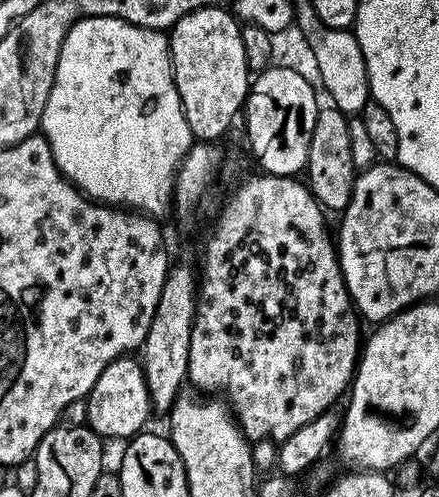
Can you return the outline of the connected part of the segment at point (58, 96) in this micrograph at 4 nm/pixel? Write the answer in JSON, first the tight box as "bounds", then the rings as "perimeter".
{"bounds":[40,17,196,219],"perimeter":[[[83,17],[68,31],[64,39],[64,47],[60,51],[60,63],[56,67],[56,79],[52,91],[48,95],[48,103],[44,107],[44,115],[40,126],[41,136],[46,138],[54,161],[67,181],[71,181],[77,189],[82,190],[87,197],[107,205],[125,207],[131,211],[145,213],[155,219],[161,218],[161,213],[171,212],[174,199],[174,179],[178,176],[178,167],[191,145],[196,139],[190,134],[188,119],[182,110],[180,95],[174,86],[174,68],[170,62],[170,39],[165,32],[156,29],[145,29],[122,21],[118,17]]]}

